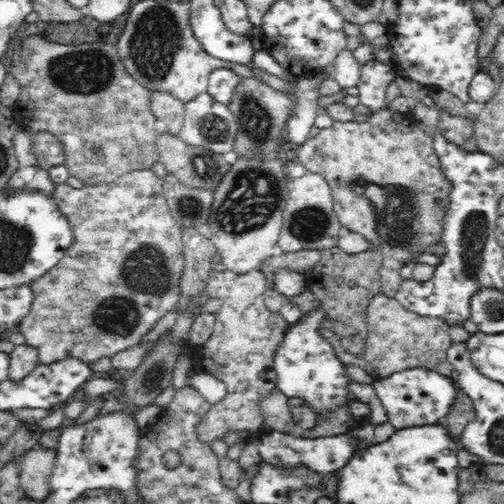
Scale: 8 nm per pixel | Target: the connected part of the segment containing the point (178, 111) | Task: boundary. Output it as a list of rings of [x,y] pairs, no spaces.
[[[154,89],[150,93],[151,110],[157,120],[166,123],[166,132],[179,134],[184,125],[186,111],[184,100],[172,91]]]

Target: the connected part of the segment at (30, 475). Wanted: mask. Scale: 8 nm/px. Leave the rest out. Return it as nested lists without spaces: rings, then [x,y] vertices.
[[[35,447],[28,456],[22,460],[21,488],[26,497],[43,501],[50,492],[49,478],[54,464],[54,450]]]

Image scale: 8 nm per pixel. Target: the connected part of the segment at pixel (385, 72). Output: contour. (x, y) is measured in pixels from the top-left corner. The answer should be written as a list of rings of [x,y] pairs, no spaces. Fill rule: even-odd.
[[[379,61],[364,64],[364,78],[358,84],[359,99],[371,113],[386,108],[386,88],[395,78],[393,68]]]

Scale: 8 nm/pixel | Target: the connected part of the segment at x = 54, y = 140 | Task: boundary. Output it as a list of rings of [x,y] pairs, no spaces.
[[[37,131],[31,140],[38,166],[48,171],[55,166],[65,165],[65,145],[51,131]]]

